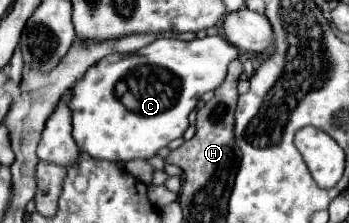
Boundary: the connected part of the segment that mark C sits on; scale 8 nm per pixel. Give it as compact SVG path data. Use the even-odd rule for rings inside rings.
M205 36L203 40L195 38L191 42L181 42L181 40L173 40L173 38L157 38L155 42L139 48L139 52L131 52L131 54L109 54L105 56L103 60L99 60L95 66L91 66L85 76L73 86L73 94L71 94L71 102L69 102L69 108L71 108L71 124L73 124L73 140L77 142L79 150L81 152L87 152L91 158L97 158L97 160L109 160L109 162L129 162L129 160L135 160L135 158L151 158L157 154L159 148L167 146L171 140L175 138L181 138L183 132L187 130L189 122L187 122L187 116L189 112L197 106L199 98L203 96L203 92L209 92L209 90L215 90L227 76L227 66L233 58L239 56L239 48L235 48L233 44L229 44L223 36Z

